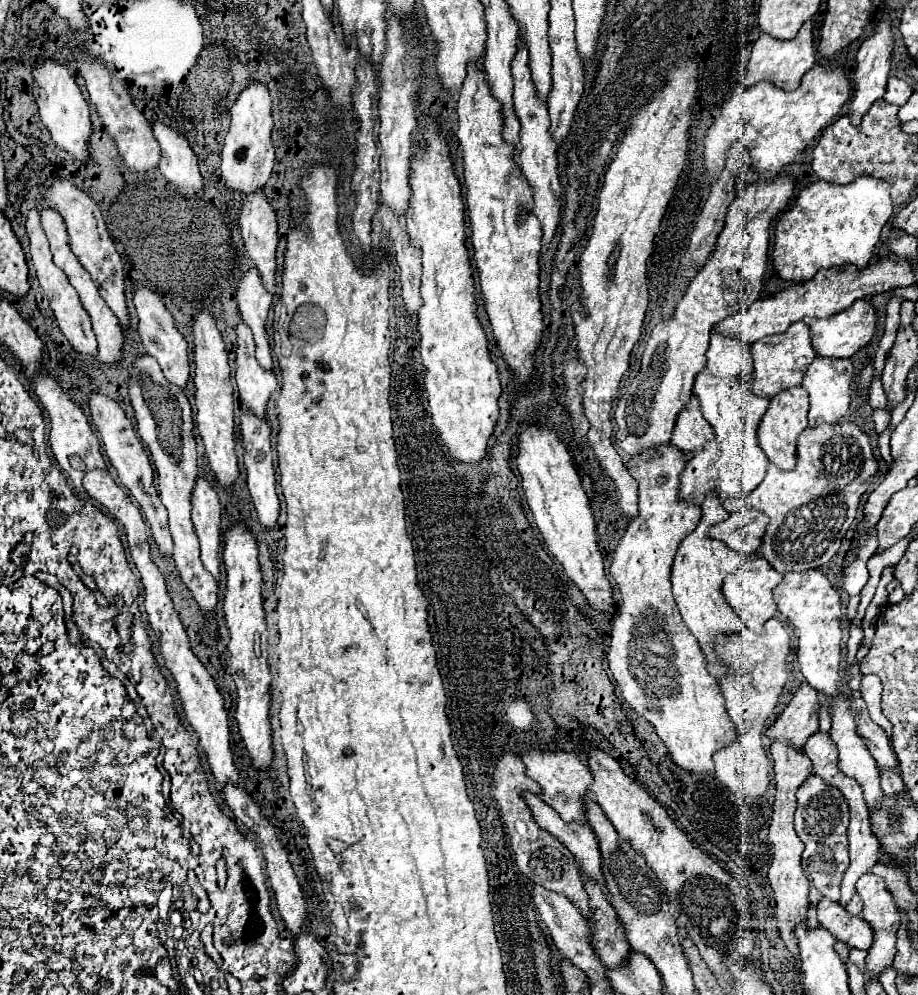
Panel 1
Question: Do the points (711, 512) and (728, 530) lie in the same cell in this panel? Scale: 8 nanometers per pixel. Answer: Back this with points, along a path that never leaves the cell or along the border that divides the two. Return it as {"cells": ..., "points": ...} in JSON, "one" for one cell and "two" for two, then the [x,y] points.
{"cells":"two","points":[[730,513],[726,520],[710,528],[709,535],[729,545],[740,556],[744,557]]}

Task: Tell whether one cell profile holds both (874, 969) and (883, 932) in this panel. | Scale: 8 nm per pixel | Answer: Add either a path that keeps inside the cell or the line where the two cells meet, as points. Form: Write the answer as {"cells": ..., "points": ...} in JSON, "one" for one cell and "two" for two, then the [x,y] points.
{"cells":"one","points":[[878,951]]}

